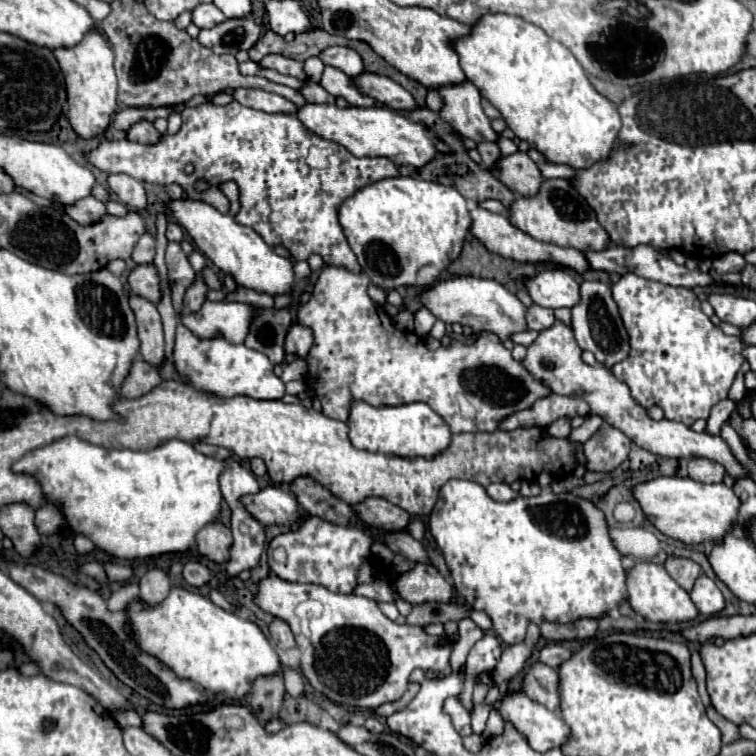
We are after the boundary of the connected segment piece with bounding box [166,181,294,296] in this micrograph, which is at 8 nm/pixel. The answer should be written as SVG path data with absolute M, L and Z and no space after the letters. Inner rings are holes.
M224 182L227 189L231 189L231 195L235 195L235 202L231 202L228 214L218 212L214 206L202 202L202 200L192 200L192 198L178 198L170 200L166 208L172 212L176 222L190 234L198 250L210 258L222 272L232 274L234 280L246 288L252 288L256 292L266 292L266 294L286 294L292 290L294 284L294 272L292 272L292 260L282 258L272 252L272 248L248 226L236 224L234 216L240 209L239 190L235 182Z

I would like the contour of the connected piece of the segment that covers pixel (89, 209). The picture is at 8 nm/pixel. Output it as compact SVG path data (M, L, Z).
M86 196L70 206L64 206L64 212L80 224L88 224L88 222L96 222L96 218L100 218L100 214L106 214L106 206L100 200L96 200L94 196Z

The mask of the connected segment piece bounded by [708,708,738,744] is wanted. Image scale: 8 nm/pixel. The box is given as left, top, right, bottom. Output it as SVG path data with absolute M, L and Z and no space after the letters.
M708 708L708 718L720 728L720 732L722 732L722 744L730 744L730 742L738 740L738 726L736 724L732 724L726 718L722 718L720 714L716 714L714 708Z

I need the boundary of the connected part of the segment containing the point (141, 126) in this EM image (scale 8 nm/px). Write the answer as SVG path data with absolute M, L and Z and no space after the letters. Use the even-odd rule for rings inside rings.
M142 118L130 126L130 130L126 132L126 138L134 140L134 142L156 142L156 138L160 138L160 134L156 132L156 128L150 120Z

